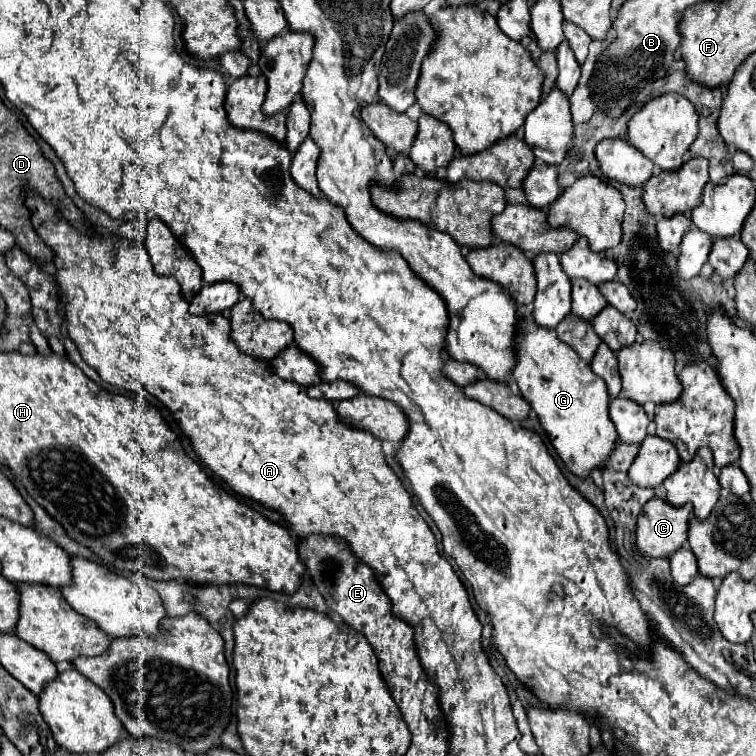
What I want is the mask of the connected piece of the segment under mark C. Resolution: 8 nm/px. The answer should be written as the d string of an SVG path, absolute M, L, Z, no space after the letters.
M653 497L637 519L637 549L647 557L667 557L687 539L691 505L673 507L665 499Z

